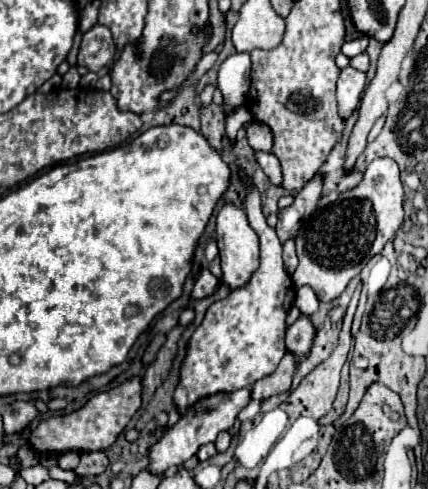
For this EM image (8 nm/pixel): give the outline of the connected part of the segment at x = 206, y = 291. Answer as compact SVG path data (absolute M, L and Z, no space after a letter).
M203 270L201 276L197 278L195 282L195 288L193 288L193 298L207 298L207 296L213 296L215 290L219 286L219 278L215 278L209 270Z

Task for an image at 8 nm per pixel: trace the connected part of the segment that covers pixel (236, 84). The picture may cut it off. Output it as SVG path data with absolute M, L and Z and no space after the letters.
M233 54L219 68L217 88L225 98L225 114L231 114L235 108L245 104L245 96L251 84L251 60L249 54Z

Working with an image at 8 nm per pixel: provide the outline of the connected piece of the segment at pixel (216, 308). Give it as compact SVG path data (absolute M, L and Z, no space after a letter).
M251 188L245 212L251 228L261 240L261 264L251 278L251 284L247 284L247 288L239 288L239 292L231 292L219 302L213 302L205 312L201 326L193 332L185 362L181 366L181 380L173 394L179 416L183 416L201 398L251 388L257 380L273 374L287 352L283 342L287 330L285 318L287 310L293 306L295 288L291 274L283 264L283 244L261 214L261 198L257 188Z

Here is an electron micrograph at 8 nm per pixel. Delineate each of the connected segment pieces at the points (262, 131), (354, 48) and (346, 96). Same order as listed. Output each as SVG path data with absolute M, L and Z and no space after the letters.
M253 122L247 128L247 140L253 150L261 150L261 152L273 150L273 132L269 130L269 126L265 126L261 122Z
M361 36L361 38L355 38L355 40L351 40L351 42L345 42L343 48L341 48L341 52L343 52L347 58L353 58L353 56L365 52L367 46L369 46L369 38L367 38L367 36Z
M347 70L345 74L339 76L339 80L337 80L337 102L339 102L339 114L343 118L349 118L351 112L357 108L363 88L365 88L365 72Z

